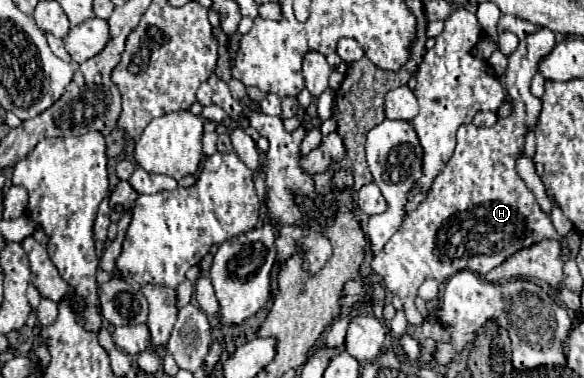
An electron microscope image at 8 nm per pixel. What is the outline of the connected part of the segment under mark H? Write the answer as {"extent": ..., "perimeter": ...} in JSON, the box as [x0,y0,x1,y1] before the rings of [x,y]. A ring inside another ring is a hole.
{"extent":[372,29,564,325],"perimeter":[[[540,29],[538,33],[524,37],[520,41],[518,49],[508,57],[508,69],[504,73],[504,83],[512,99],[512,113],[506,119],[498,119],[496,125],[488,129],[478,129],[472,123],[462,125],[458,129],[458,143],[456,143],[454,155],[450,157],[446,167],[434,177],[434,183],[428,195],[414,211],[406,215],[406,221],[390,237],[384,249],[374,255],[372,271],[383,275],[384,285],[392,285],[392,293],[398,295],[401,301],[404,299],[404,313],[410,325],[424,323],[424,317],[414,307],[416,291],[424,283],[424,279],[434,277],[438,281],[444,281],[464,269],[478,275],[486,275],[490,269],[502,265],[520,249],[532,247],[540,243],[542,239],[554,239],[558,243],[564,241],[564,237],[554,229],[550,215],[540,209],[534,193],[526,187],[526,183],[516,173],[516,159],[520,153],[524,153],[526,133],[536,129],[538,117],[542,111],[542,101],[530,93],[530,81],[534,73],[538,71],[540,61],[554,49],[554,45],[556,45],[556,37],[550,29]]]}

